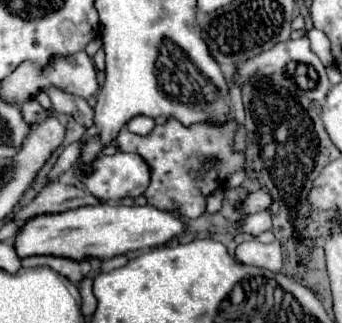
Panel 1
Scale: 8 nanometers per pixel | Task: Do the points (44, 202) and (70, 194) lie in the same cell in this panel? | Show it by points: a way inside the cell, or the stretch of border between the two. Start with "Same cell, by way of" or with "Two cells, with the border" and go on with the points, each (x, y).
Same cell, by way of (57, 197)

